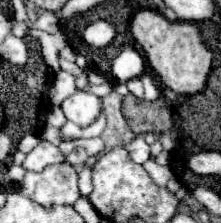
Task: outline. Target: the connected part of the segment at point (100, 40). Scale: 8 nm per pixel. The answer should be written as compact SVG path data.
M96 20L96 22L90 22L84 32L82 32L82 38L88 46L92 48L104 48L104 46L110 46L112 40L114 40L114 26L106 20Z

